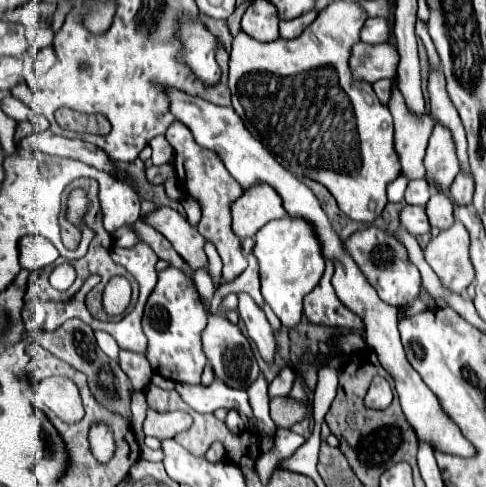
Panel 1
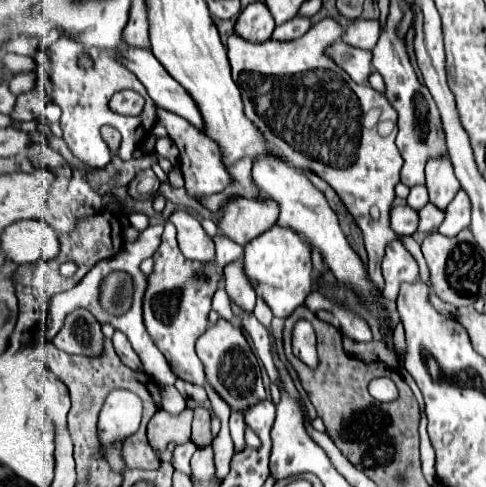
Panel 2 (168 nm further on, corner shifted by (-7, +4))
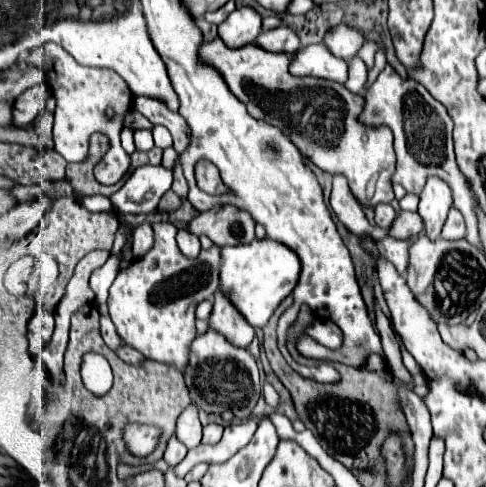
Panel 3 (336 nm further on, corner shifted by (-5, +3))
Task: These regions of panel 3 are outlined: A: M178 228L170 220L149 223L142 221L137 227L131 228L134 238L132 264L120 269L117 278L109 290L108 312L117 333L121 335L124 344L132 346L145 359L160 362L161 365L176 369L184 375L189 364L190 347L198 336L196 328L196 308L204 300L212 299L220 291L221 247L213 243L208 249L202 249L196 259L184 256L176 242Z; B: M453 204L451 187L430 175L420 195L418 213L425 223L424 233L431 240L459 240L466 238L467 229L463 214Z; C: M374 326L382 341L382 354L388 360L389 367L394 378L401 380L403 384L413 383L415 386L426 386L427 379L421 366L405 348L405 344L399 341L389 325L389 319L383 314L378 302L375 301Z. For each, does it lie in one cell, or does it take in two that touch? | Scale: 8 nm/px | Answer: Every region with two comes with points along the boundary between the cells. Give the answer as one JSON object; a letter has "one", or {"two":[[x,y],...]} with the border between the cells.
{"A":{"two":[[152,223],[154,237],[152,245],[144,255],[132,259]]},"B":{"two":[[452,206],[442,223],[440,237]]},"C":{"two":[[400,341],[401,360],[412,382]]}}

